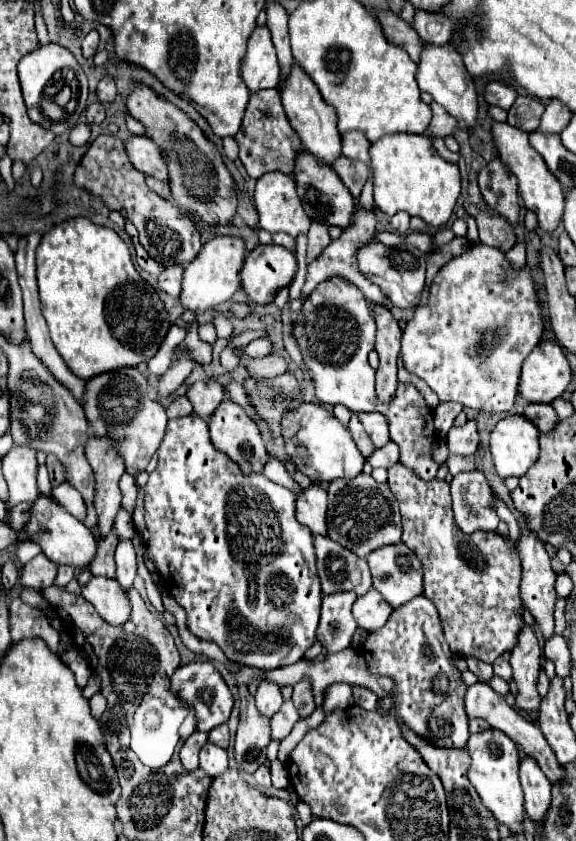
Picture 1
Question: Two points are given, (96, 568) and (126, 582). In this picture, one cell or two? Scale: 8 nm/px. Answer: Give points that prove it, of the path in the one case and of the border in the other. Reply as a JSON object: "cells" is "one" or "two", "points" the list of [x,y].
{"cells":"two","points":[[115,579],[115,551],[118,547],[120,539]]}

